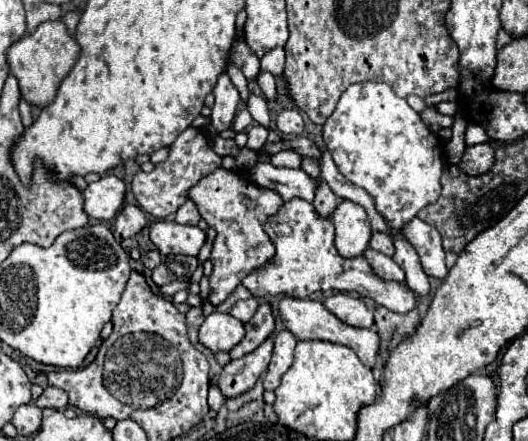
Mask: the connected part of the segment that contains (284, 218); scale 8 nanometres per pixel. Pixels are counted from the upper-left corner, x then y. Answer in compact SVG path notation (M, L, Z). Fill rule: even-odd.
M291 199L287 201L281 211L275 217L269 217L265 221L267 235L275 241L275 255L271 261L267 261L263 267L255 269L243 279L243 285L255 295L255 297L267 297L267 295L291 295L291 297L309 297L315 291L357 291L361 297L371 297L375 303L395 311L395 313L409 313L415 309L415 293L405 283L395 281L383 281L377 275L373 275L373 269L369 263L365 263L365 257L355 259L343 259L335 245L333 245L333 223L331 219L321 219L311 203L305 203L303 199Z

